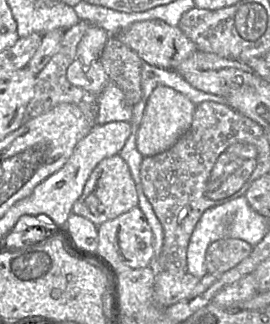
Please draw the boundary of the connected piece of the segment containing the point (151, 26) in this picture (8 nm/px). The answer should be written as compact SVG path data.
M148 20L133 23L115 36L119 41L133 50L143 62L166 70L174 70L185 59L190 57L197 46L181 31L159 20Z

